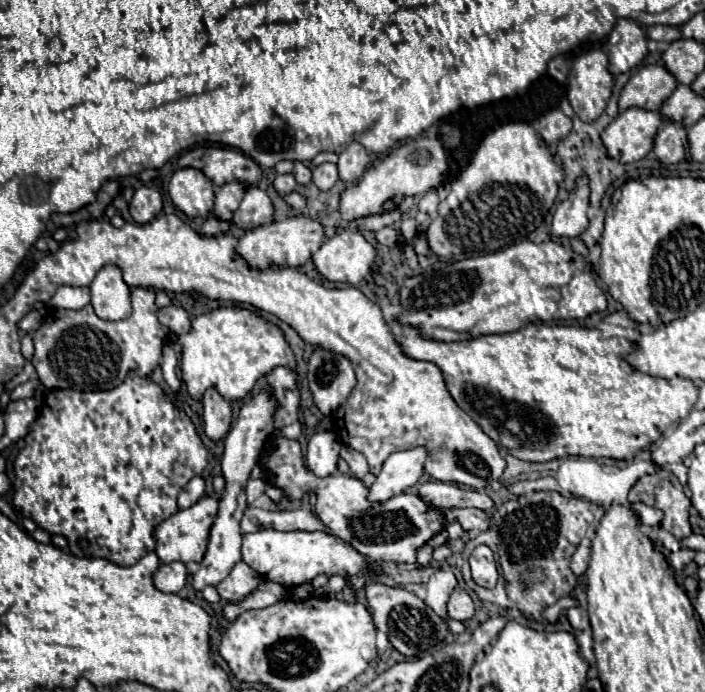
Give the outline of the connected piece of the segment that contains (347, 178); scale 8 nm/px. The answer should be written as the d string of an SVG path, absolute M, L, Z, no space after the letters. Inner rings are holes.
M352 142L342 154L340 154L340 160L338 160L338 174L340 174L340 180L342 182L356 182L364 170L366 170L366 164L370 162L364 146L360 146L358 142Z

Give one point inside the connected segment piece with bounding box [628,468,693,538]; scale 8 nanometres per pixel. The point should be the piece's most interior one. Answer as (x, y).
(661, 489)

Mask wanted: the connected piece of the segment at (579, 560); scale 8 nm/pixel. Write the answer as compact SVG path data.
M580 546L580 548L576 550L576 554L572 556L572 564L570 564L570 568L572 568L572 572L574 572L576 576L584 574L584 570L586 570L586 566L588 566L588 552L590 552L590 548Z

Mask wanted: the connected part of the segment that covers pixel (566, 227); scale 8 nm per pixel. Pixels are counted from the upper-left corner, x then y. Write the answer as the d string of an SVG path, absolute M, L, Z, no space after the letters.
M582 174L576 178L574 190L570 192L568 200L564 200L552 220L552 234L554 236L580 236L588 228L588 198L590 198L590 188L588 188L588 176Z

